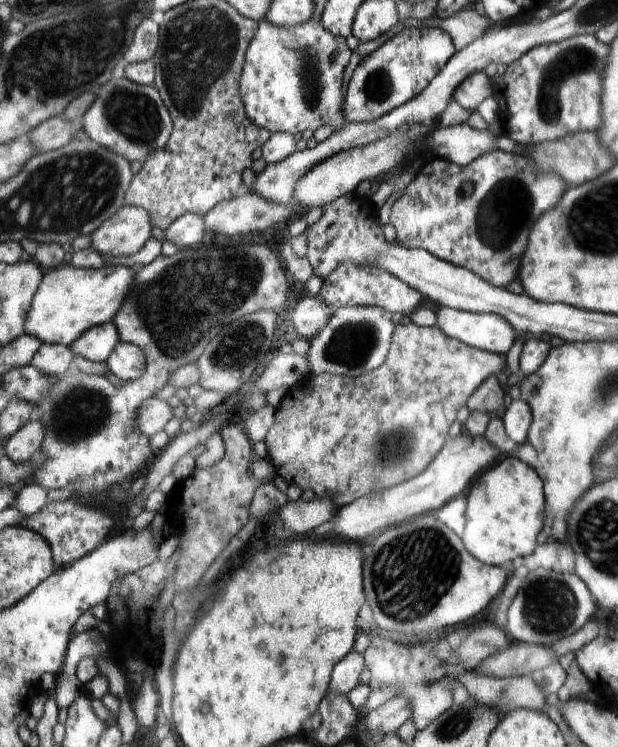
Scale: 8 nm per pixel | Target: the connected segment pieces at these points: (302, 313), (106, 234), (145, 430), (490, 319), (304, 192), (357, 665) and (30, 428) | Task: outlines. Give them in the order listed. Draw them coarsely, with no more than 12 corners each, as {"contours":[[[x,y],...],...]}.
{"contours":[[[306,297],[289,315],[298,336],[312,340],[334,310]],[[124,204],[91,235],[100,255],[131,256],[152,237],[144,208]],[[148,398],[137,415],[139,432],[150,438],[173,418],[167,400]],[[440,307],[436,326],[505,355],[516,331],[496,314]],[[395,131],[327,158],[298,180],[294,203],[322,207],[383,178],[406,155]],[[354,651],[331,673],[328,692],[347,695],[359,684],[362,654]],[[38,420],[20,428],[5,444],[5,456],[28,463],[44,440]]]}

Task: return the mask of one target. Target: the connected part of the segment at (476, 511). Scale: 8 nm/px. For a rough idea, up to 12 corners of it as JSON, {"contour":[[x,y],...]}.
{"contour":[[518,457],[484,470],[465,493],[462,542],[508,568],[532,554],[546,500]]}

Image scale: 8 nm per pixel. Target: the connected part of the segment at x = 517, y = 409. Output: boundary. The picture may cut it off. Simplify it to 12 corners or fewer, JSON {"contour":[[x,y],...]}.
{"contour":[[512,400],[502,416],[515,445],[528,440],[532,412],[524,400]]}

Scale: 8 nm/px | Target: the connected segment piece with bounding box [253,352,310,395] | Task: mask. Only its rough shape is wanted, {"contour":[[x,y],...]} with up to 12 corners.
{"contour":[[275,354],[253,388],[264,395],[310,374],[307,355]]}

